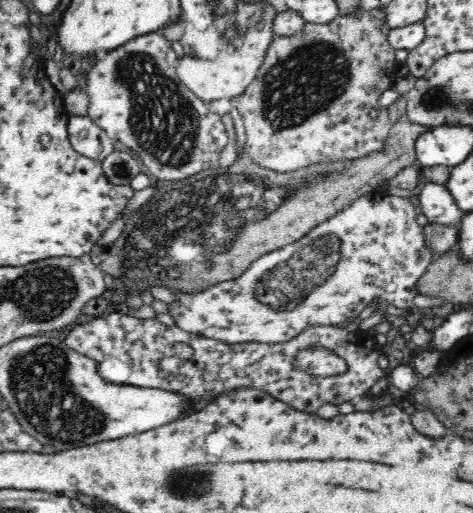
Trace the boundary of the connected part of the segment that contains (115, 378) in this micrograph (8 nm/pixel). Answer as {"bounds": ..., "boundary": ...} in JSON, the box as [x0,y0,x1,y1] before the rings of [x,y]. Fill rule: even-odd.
{"bounds":[65,310,386,414],"boundary":[[[108,310],[105,313],[97,316],[92,316],[89,321],[81,322],[76,327],[73,327],[74,329],[71,331],[71,333],[67,333],[67,337],[65,337],[65,343],[67,343],[67,346],[70,349],[73,349],[75,351],[78,351],[79,353],[82,353],[83,355],[86,355],[87,357],[90,357],[91,359],[94,359],[97,364],[98,372],[100,373],[100,376],[107,382],[107,383],[115,383],[119,385],[136,385],[137,387],[151,387],[153,389],[164,389],[165,391],[174,391],[175,393],[180,393],[181,395],[186,395],[190,401],[199,401],[199,399],[207,399],[207,397],[211,397],[211,395],[217,395],[217,393],[226,392],[229,390],[236,390],[239,388],[255,388],[259,390],[263,390],[267,392],[267,394],[271,394],[272,396],[275,396],[279,401],[284,401],[287,405],[292,406],[293,408],[297,408],[299,411],[307,412],[315,414],[315,411],[321,407],[323,404],[333,404],[333,405],[339,405],[343,402],[350,402],[353,398],[357,398],[360,396],[363,396],[365,393],[368,393],[368,391],[379,381],[379,379],[386,377],[385,370],[381,370],[381,367],[377,364],[377,357],[379,357],[379,353],[382,352],[381,347],[379,347],[376,337],[372,331],[363,331],[363,330],[357,330],[355,332],[347,331],[345,327],[335,327],[335,326],[311,326],[311,329],[305,329],[303,331],[303,334],[297,335],[297,337],[291,339],[290,341],[287,341],[287,343],[279,343],[279,344],[261,344],[256,342],[250,342],[245,344],[227,344],[223,343],[221,341],[217,340],[211,340],[209,337],[203,339],[201,336],[197,336],[195,334],[191,334],[185,331],[182,331],[179,327],[177,327],[175,324],[167,325],[163,324],[162,322],[159,322],[158,320],[155,320],[155,318],[149,318],[149,319],[138,319],[137,317],[132,317],[127,314],[123,314],[121,312],[117,312],[115,310]],[[175,343],[187,343],[187,345],[193,347],[193,357],[191,357],[190,361],[187,360],[181,360],[181,358],[177,358],[175,354],[173,354],[172,346]],[[315,346],[317,348],[323,347],[325,349],[331,350],[333,353],[336,353],[337,355],[340,355],[345,359],[348,365],[348,370],[343,375],[338,376],[331,376],[331,377],[317,377],[317,376],[311,376],[311,374],[307,374],[303,372],[303,370],[295,370],[293,369],[293,364],[291,364],[291,361],[293,361],[293,357],[295,357],[295,353],[297,351],[301,351],[303,349],[309,348]]]}

